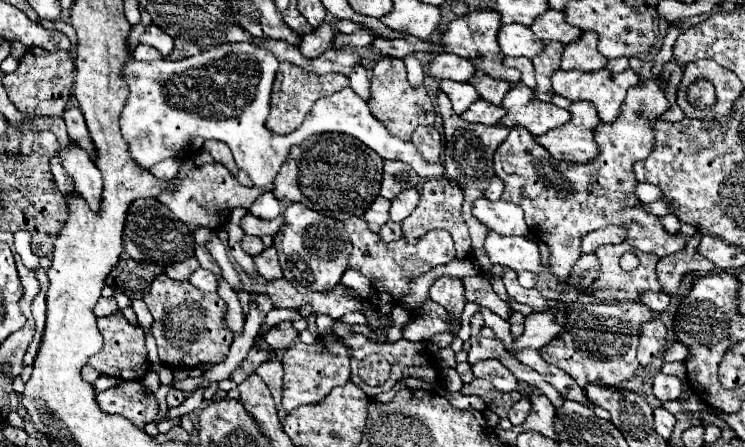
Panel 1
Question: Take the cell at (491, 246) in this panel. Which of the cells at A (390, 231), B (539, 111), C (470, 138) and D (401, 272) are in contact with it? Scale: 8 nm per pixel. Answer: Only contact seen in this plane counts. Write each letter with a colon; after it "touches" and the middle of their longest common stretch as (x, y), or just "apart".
A: apart
B: apart
C: touches (486, 251)
D: apart

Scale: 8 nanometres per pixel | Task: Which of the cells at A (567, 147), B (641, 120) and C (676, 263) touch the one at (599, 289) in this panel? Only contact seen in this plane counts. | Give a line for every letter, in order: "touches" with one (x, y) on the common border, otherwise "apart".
A: apart
B: touches (641, 250)
C: touches (657, 275)

